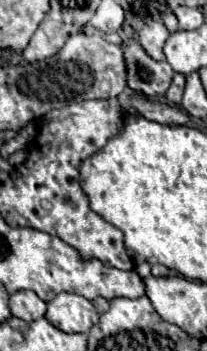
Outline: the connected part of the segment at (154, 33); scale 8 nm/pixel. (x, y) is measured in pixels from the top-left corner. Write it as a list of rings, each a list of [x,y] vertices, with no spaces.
[[[148,21],[140,31],[138,31],[138,41],[140,45],[144,47],[144,51],[156,59],[156,61],[164,61],[164,53],[162,53],[162,47],[168,39],[168,29],[164,29],[164,23],[160,21]]]

